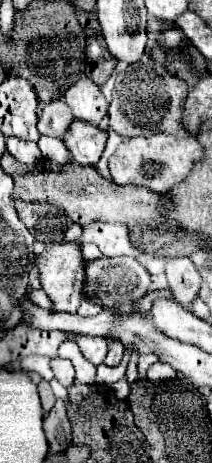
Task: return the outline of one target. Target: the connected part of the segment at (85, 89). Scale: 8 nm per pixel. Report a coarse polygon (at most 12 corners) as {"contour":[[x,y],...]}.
{"contour":[[89,78],[65,92],[77,120],[93,126],[107,114],[101,88]]}

